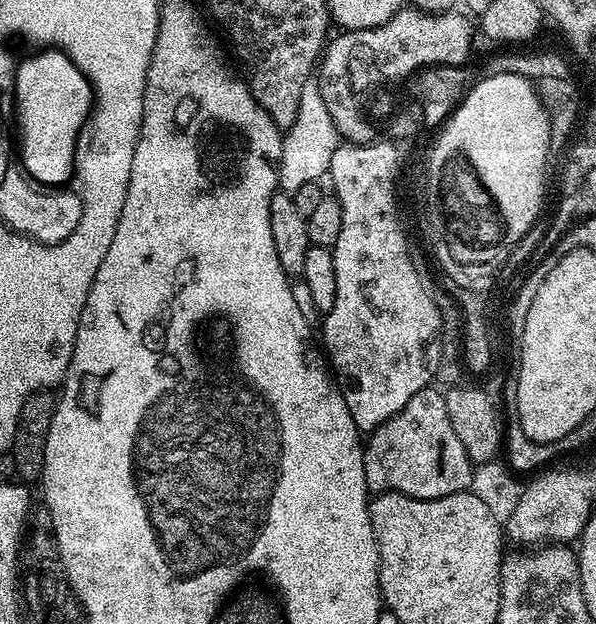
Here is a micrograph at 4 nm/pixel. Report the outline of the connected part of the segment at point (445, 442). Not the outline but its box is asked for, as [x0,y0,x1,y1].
[363,385,475,499]

